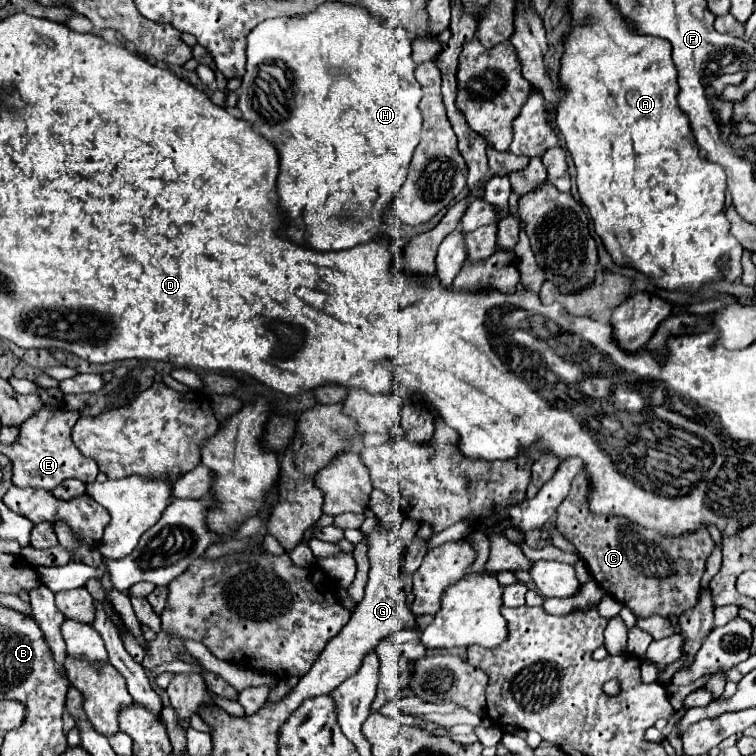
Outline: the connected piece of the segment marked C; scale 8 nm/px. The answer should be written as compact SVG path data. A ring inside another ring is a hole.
M582 472L574 478L570 494L558 508L556 528L574 544L592 578L636 616L680 616L684 610L696 606L700 578L714 548L708 530L700 528L700 532L692 532L692 536L674 538L640 528L640 524L632 524L632 520L592 516L592 512L588 512L588 476Z

